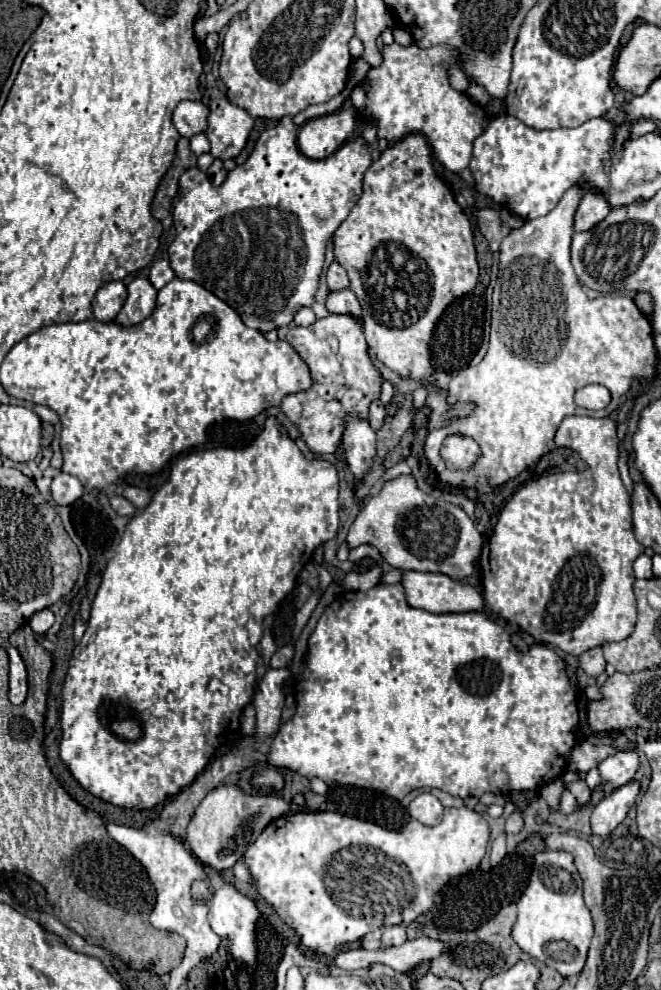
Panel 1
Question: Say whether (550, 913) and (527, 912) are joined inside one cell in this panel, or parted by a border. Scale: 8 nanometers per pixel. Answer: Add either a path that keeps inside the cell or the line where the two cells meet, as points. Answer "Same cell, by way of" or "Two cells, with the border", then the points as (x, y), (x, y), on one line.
Same cell, by way of (539, 911)

